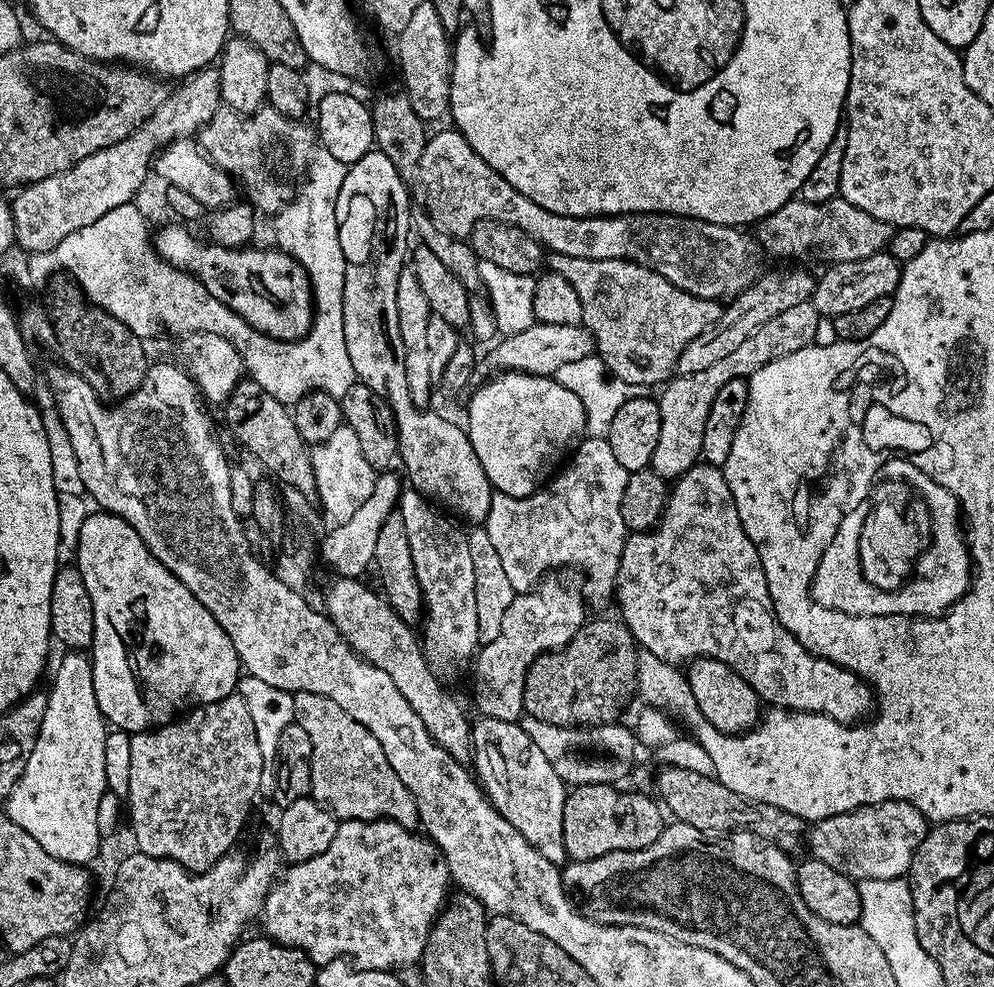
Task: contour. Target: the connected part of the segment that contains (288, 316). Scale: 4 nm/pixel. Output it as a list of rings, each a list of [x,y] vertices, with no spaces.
[[[176,224],[166,225],[157,236],[155,233],[154,249],[161,259],[173,268],[188,272],[199,279],[202,286],[219,303],[224,303],[230,310],[239,314],[250,327],[267,333],[271,339],[298,340],[308,334],[308,329],[313,323],[313,296],[309,276],[302,265],[272,246],[264,249],[256,248],[257,246],[223,248],[220,244],[199,244],[186,229],[179,228],[184,226]]]

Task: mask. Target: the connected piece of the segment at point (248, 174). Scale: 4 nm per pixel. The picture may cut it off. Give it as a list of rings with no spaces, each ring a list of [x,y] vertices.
[[[265,106],[253,112],[251,116],[241,116],[231,110],[220,110],[198,133],[198,144],[209,160],[220,167],[229,176],[235,178],[244,187],[248,195],[247,203],[257,213],[275,214],[283,210],[296,194],[297,185],[307,170],[308,162],[314,151],[314,132],[303,119],[283,116],[278,110]]]

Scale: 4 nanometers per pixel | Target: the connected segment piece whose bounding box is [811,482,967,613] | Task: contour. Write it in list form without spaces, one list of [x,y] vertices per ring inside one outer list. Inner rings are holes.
[[[922,482],[921,491],[927,497],[928,504],[934,510],[936,533],[932,539],[932,550],[927,556],[916,561],[915,569],[911,577],[904,581],[904,584],[897,588],[894,595],[891,592],[882,592],[878,586],[874,586],[866,579],[857,568],[844,568],[844,564],[859,564],[858,556],[844,556],[844,560],[828,560],[832,568],[816,568],[816,573],[812,578],[812,597],[820,606],[827,608],[839,608],[841,610],[892,610],[895,612],[920,612],[924,608],[926,613],[941,613],[945,607],[944,600],[940,596],[952,596],[959,598],[963,596],[965,589],[965,572],[967,571],[967,561],[965,559],[963,544],[960,542],[959,533],[956,531],[956,502],[954,494],[949,488],[943,488],[941,484],[933,482]]]

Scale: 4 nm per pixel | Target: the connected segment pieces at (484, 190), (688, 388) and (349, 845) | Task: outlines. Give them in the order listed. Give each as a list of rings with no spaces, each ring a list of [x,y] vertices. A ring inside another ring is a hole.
[[[449,130],[449,132],[440,132],[429,135],[428,144],[422,150],[422,158],[420,165],[416,167],[415,183],[420,183],[420,192],[424,195],[422,207],[427,212],[429,218],[434,222],[434,226],[438,230],[442,230],[442,234],[453,236],[458,241],[463,241],[472,232],[472,227],[479,220],[497,220],[498,222],[506,222],[510,226],[514,226],[518,230],[522,230],[526,234],[530,234],[530,238],[534,238],[539,242],[540,247],[547,250],[549,253],[557,252],[558,254],[566,254],[570,258],[614,258],[615,260],[633,260],[636,264],[645,264],[648,268],[653,268],[658,274],[662,274],[674,286],[678,286],[682,290],[686,290],[691,296],[697,296],[703,300],[718,300],[723,301],[724,296],[727,298],[735,298],[749,288],[756,281],[757,276],[761,275],[762,267],[760,268],[760,256],[762,257],[762,249],[751,235],[748,236],[747,231],[741,230],[736,226],[727,224],[711,224],[710,222],[702,222],[695,220],[689,216],[671,216],[665,212],[631,212],[625,216],[563,216],[562,214],[554,214],[550,210],[542,210],[542,206],[538,202],[530,202],[530,198],[526,198],[526,194],[522,194],[518,190],[514,190],[514,186],[510,186],[510,182],[506,182],[506,178],[502,178],[499,172],[487,164],[487,162],[475,152],[470,146],[470,142],[466,142],[466,138],[461,132]]]
[[[811,302],[790,306],[790,310],[782,310],[782,314],[770,318],[770,322],[762,322],[762,326],[758,326],[746,342],[741,342],[731,354],[726,354],[726,358],[714,362],[714,366],[698,370],[698,374],[673,375],[663,385],[664,393],[658,396],[662,430],[658,430],[658,446],[654,446],[650,465],[652,471],[663,480],[672,482],[694,467],[701,459],[702,430],[706,426],[706,414],[710,414],[710,405],[714,402],[714,394],[718,394],[718,390],[734,378],[755,376],[762,366],[786,354],[794,354],[794,350],[809,347],[814,341],[814,329],[820,319]]]
[[[383,818],[378,820],[342,820],[336,825],[334,842],[330,842],[330,846],[326,846],[326,850],[322,850],[322,854],[301,864],[293,864],[283,869],[282,875],[272,885],[264,903],[262,921],[264,920],[265,929],[263,928],[263,931],[269,940],[277,940],[279,944],[302,950],[317,966],[329,964],[332,960],[347,958],[362,968],[379,968],[381,970],[398,968],[396,970],[400,970],[405,966],[415,965],[423,957],[428,936],[432,933],[432,924],[449,899],[448,884],[450,886],[448,863],[444,860],[439,848],[428,839],[427,835],[411,828],[404,828],[398,822]]]

